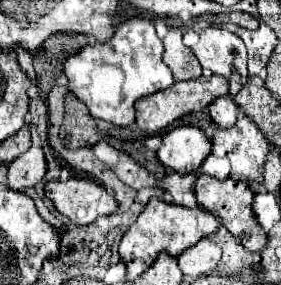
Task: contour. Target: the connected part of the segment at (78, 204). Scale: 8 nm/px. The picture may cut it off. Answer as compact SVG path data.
M91 178L51 180L45 184L45 194L57 212L75 224L91 224L97 216L117 210L113 192Z

